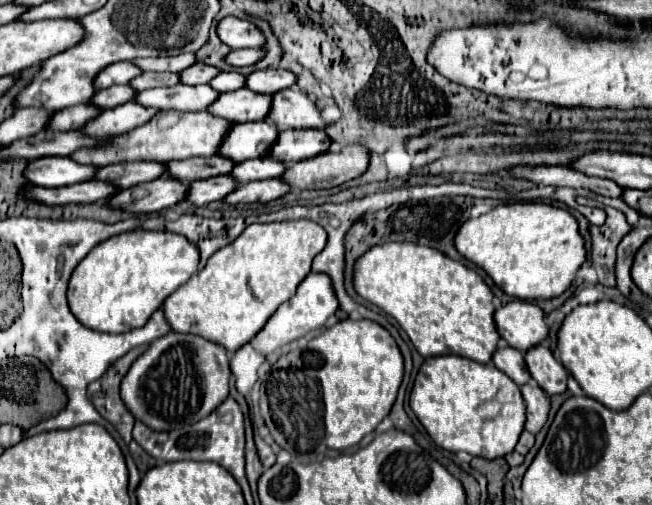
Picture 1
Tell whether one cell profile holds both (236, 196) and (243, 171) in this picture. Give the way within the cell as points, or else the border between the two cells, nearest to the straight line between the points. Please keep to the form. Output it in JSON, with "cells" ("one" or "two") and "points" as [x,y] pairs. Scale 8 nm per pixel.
{"cells":"two","points":[[237,183],[247,184],[248,182],[253,182],[254,180],[279,178]]}

